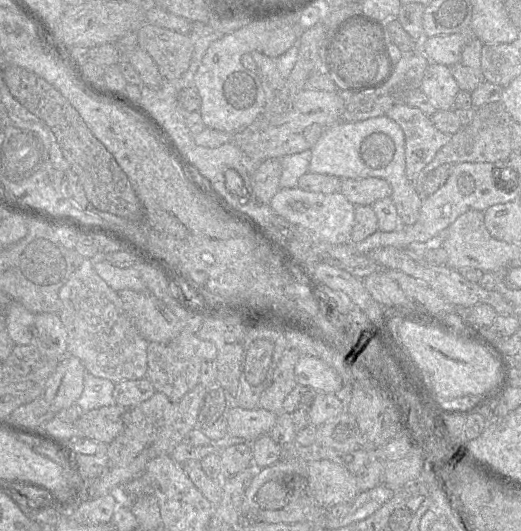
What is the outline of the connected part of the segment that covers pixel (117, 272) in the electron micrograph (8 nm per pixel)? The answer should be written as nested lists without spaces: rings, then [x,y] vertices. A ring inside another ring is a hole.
[[[103,257],[90,259],[94,263],[96,273],[115,292],[129,289],[136,292],[149,292],[135,268],[118,268],[112,266]]]

